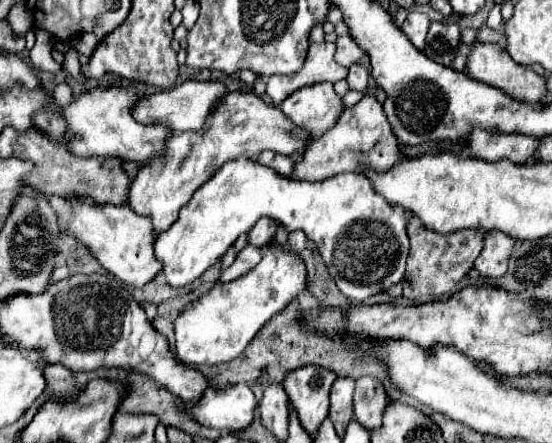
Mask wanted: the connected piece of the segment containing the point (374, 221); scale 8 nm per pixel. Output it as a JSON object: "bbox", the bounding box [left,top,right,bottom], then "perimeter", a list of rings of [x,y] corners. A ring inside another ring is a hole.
{"bbox":[155,158,409,302],"perimeter":[[[245,158],[223,164],[223,168],[193,194],[191,202],[181,208],[177,222],[167,232],[159,234],[155,242],[155,256],[163,262],[161,274],[171,286],[191,284],[227,252],[227,248],[239,238],[239,234],[249,232],[253,224],[263,216],[277,220],[289,232],[303,230],[319,248],[323,262],[331,278],[337,282],[339,290],[353,302],[365,302],[369,296],[379,294],[389,286],[401,282],[405,274],[405,260],[409,254],[407,214],[403,208],[391,206],[381,194],[377,194],[369,178],[361,176],[359,172],[345,172],[319,182],[291,180],[285,176],[277,176],[271,168],[265,168],[255,160]]]}

